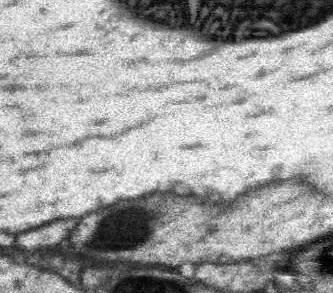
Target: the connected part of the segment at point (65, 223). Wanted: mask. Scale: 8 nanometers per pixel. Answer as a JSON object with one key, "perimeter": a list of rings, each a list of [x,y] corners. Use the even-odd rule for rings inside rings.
{"perimeter":[[[66,218],[66,220],[56,220],[50,224],[44,224],[36,230],[18,234],[16,244],[22,252],[58,248],[58,246],[63,246],[66,236],[78,226],[78,222],[80,222],[78,218]]]}

